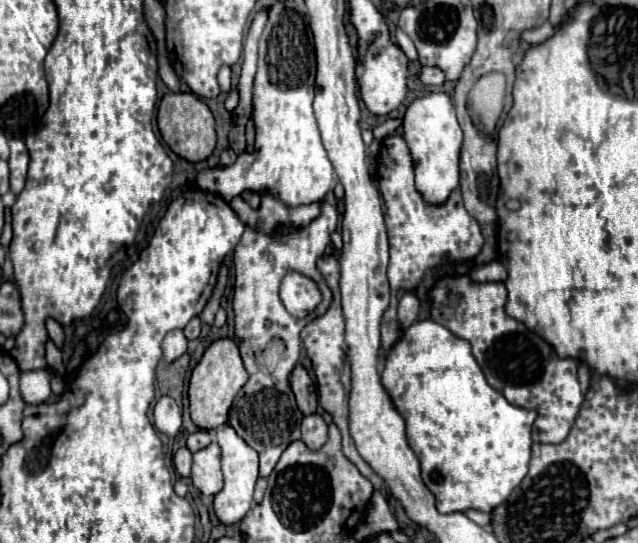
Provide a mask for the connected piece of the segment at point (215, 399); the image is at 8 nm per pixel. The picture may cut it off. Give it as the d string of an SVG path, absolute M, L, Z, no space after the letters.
M220 338L216 342L212 342L190 376L188 400L190 400L192 422L200 430L214 430L214 428L226 424L232 400L234 400L236 392L246 384L246 380L248 380L248 372L242 366L238 346L232 344L230 338Z

